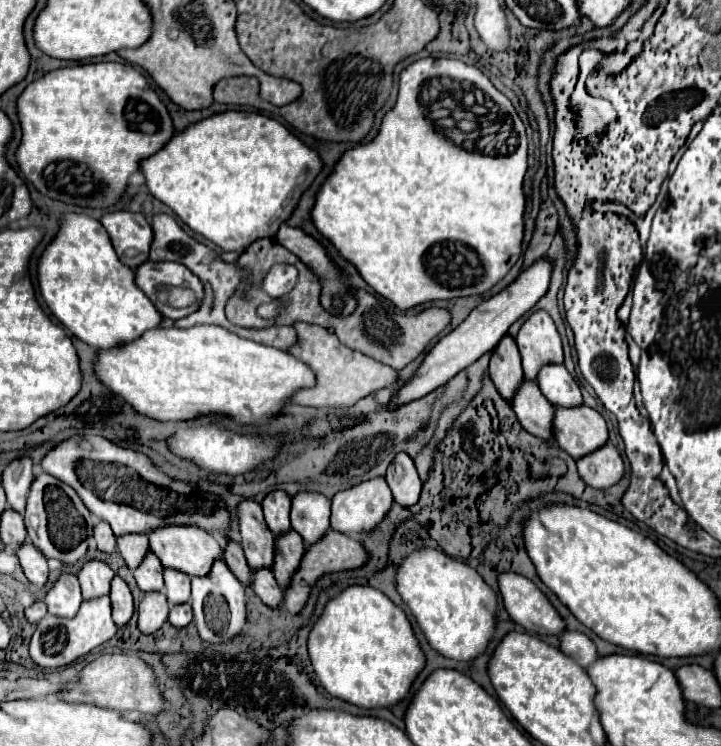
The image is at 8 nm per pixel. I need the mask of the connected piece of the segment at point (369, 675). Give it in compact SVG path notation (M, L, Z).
M354 585L344 589L338 597L334 597L326 609L324 615L318 619L316 627L312 629L312 639L308 641L310 659L314 665L316 675L320 677L324 689L356 707L362 709L376 709L376 707L392 707L406 699L406 693L410 691L410 683L418 677L418 673L426 665L426 655L414 635L414 629L398 605L394 605L384 593L372 587Z

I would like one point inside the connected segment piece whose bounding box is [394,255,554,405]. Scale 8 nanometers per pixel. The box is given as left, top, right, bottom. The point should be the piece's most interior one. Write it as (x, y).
(489, 322)

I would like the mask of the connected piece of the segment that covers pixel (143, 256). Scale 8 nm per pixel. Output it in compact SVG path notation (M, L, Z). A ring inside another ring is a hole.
M130 211L108 213L102 217L102 225L106 227L106 231L112 239L112 245L116 249L120 261L124 261L124 265L138 267L144 261L148 261L150 243L154 241L154 231L144 215L130 213ZM128 249L138 249L140 255L130 259L130 257L126 257Z

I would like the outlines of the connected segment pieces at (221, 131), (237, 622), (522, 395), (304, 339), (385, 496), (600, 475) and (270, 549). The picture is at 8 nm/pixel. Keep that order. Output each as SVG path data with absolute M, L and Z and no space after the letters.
M226 111L198 121L182 135L176 135L162 151L142 161L142 173L150 193L174 209L192 231L214 241L224 251L244 251L256 239L276 237L280 219L284 223L284 217L288 219L294 209L294 189L298 201L304 187L310 187L308 177L304 175L312 173L314 181L322 167L324 161L320 155L292 135L282 123L250 111Z
M216 561L210 575L194 577L192 579L192 611L194 611L194 625L202 641L218 645L230 643L240 637L246 629L246 593L244 585L234 577L234 573L226 567L224 561Z
M524 381L512 401L514 413L520 425L534 437L542 441L552 441L552 421L554 421L554 407L542 395L542 391L532 381Z
M296 323L294 325L298 331L298 347L292 347L290 353L298 359L302 359L306 365L312 367L312 371L318 377L318 383L314 389L304 389L294 395L294 403L298 405L310 405L318 409L346 409L356 405L360 399L374 395L376 391L394 385L398 381L398 371L382 365L370 357L366 357L360 351L354 351L338 341L334 333L320 325L310 325L310 323Z
M370 479L334 495L330 525L342 533L370 533L386 519L392 501L392 491L384 479Z
M606 443L598 451L578 459L578 473L588 487L604 491L624 477L624 463L616 447Z
M242 501L238 517L248 565L270 569L274 563L274 533L266 527L262 507L254 501Z

